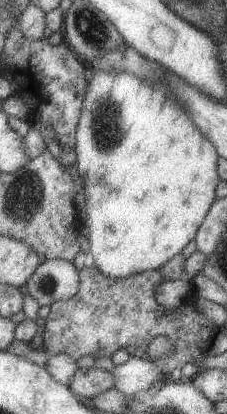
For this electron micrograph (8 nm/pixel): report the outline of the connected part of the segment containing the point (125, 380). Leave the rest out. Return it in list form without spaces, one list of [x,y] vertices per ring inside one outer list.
[[[129,356],[122,364],[114,365],[110,372],[113,387],[125,396],[147,390],[152,381],[162,378],[154,361]]]

